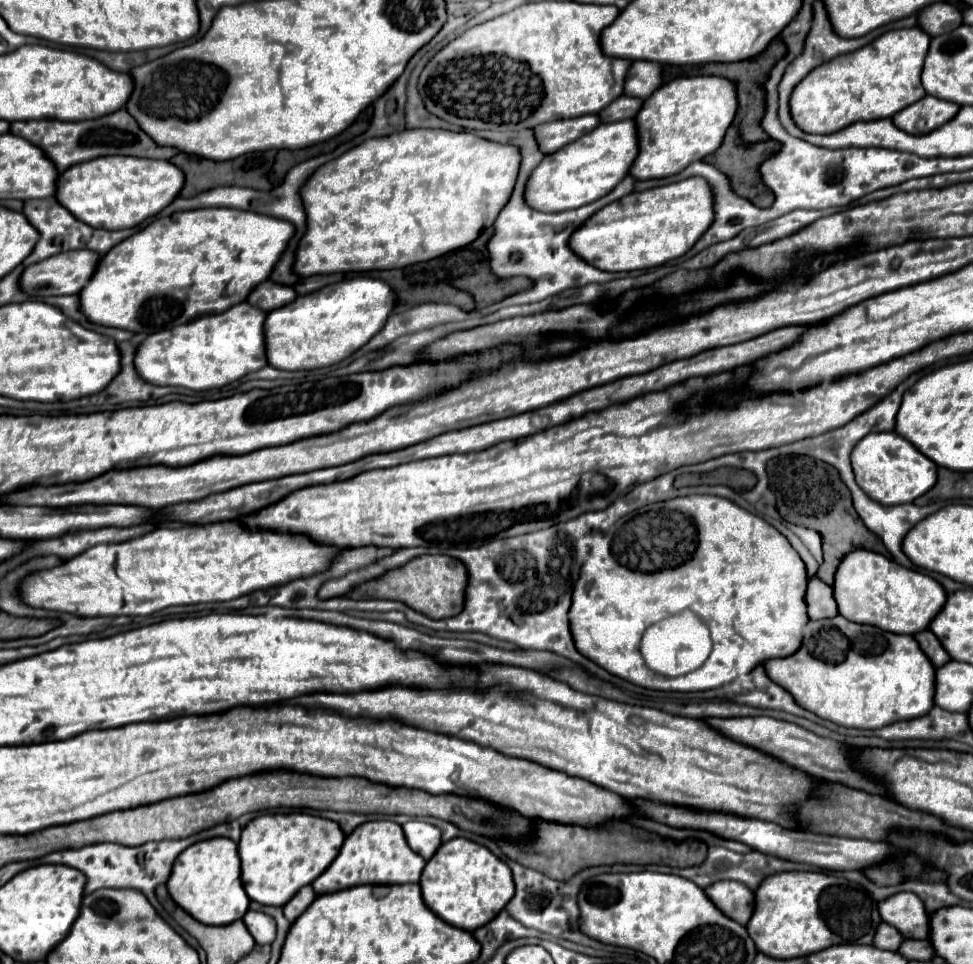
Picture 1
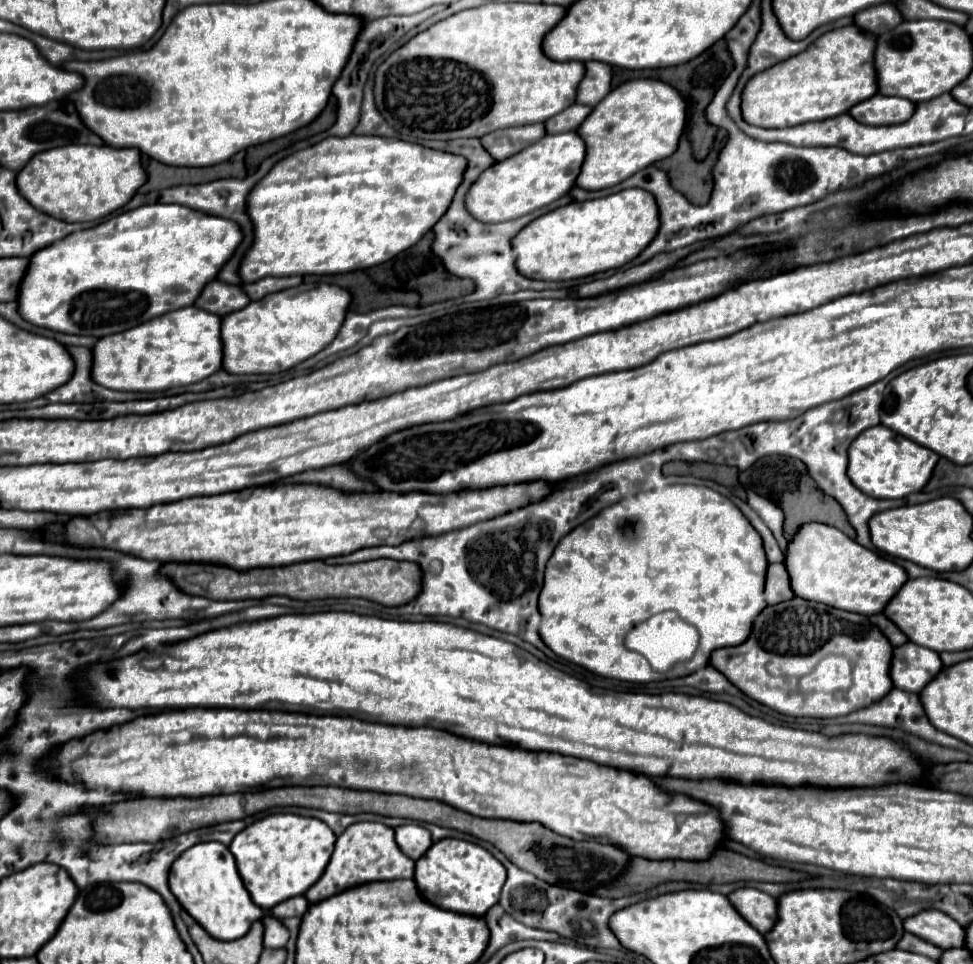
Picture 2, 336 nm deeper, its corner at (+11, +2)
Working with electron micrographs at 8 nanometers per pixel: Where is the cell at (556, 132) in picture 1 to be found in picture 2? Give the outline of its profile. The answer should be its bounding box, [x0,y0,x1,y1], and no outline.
[481,124,545,160]

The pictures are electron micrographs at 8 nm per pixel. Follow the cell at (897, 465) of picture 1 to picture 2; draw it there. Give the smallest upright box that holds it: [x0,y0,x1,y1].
[847,424,939,498]

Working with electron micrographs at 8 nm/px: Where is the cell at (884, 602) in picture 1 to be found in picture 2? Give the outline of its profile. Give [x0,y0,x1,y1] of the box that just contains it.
[783,522,907,616]

